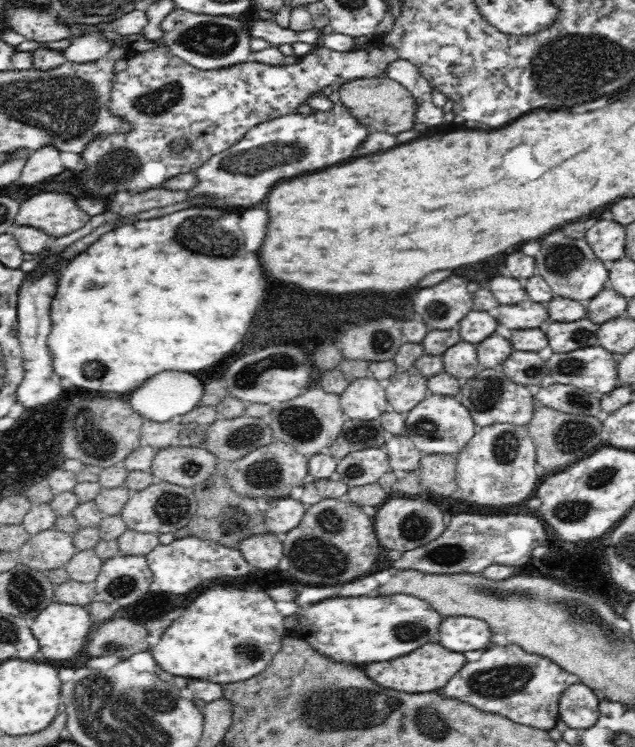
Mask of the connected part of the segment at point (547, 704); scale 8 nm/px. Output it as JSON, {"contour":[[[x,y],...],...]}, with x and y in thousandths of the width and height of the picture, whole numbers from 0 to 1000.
{"contour":[[[813,862],[765,867],[754,884],[735,886],[694,922],[694,929],[735,940],[762,953],[786,956],[809,968],[841,973],[855,979],[883,973],[880,964],[880,937],[898,918],[910,916],[912,908],[890,898],[880,889],[860,878],[835,876]]]}

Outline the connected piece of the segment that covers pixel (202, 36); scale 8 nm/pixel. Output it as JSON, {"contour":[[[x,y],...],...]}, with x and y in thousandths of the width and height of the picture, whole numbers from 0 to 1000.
{"contour":[[[272,11],[255,27],[252,37],[257,46],[250,58],[261,60],[271,72],[315,94],[340,94],[391,83],[397,70],[395,51],[389,48],[381,23],[312,19]]]}

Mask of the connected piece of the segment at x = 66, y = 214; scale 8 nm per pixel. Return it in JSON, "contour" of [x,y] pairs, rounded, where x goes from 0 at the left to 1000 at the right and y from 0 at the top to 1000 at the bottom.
{"contour":[[[94,257],[54,260],[31,272],[24,303],[47,303],[79,315],[83,320],[126,308],[142,289],[117,272],[120,264]]]}

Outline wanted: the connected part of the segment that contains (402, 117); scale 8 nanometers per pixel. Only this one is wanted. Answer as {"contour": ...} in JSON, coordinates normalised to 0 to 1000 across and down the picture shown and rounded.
{"contour":[[[586,103],[543,110],[532,118],[537,139],[564,165],[583,174],[625,181],[655,166],[655,133],[643,119],[614,103]]]}

